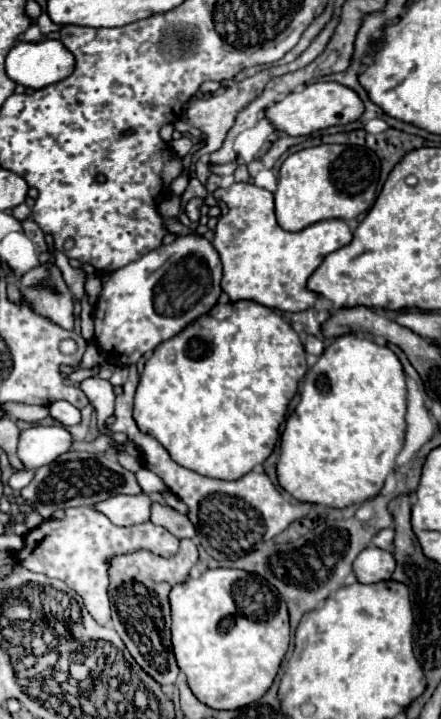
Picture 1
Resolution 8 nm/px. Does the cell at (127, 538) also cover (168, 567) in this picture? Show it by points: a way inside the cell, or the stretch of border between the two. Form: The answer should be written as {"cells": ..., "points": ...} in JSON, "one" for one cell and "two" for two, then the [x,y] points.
{"cells":"two","points":[[109,574],[110,563],[117,556],[137,553],[139,550],[148,550],[150,553],[156,554],[156,557],[172,558],[179,551],[180,541]]}

